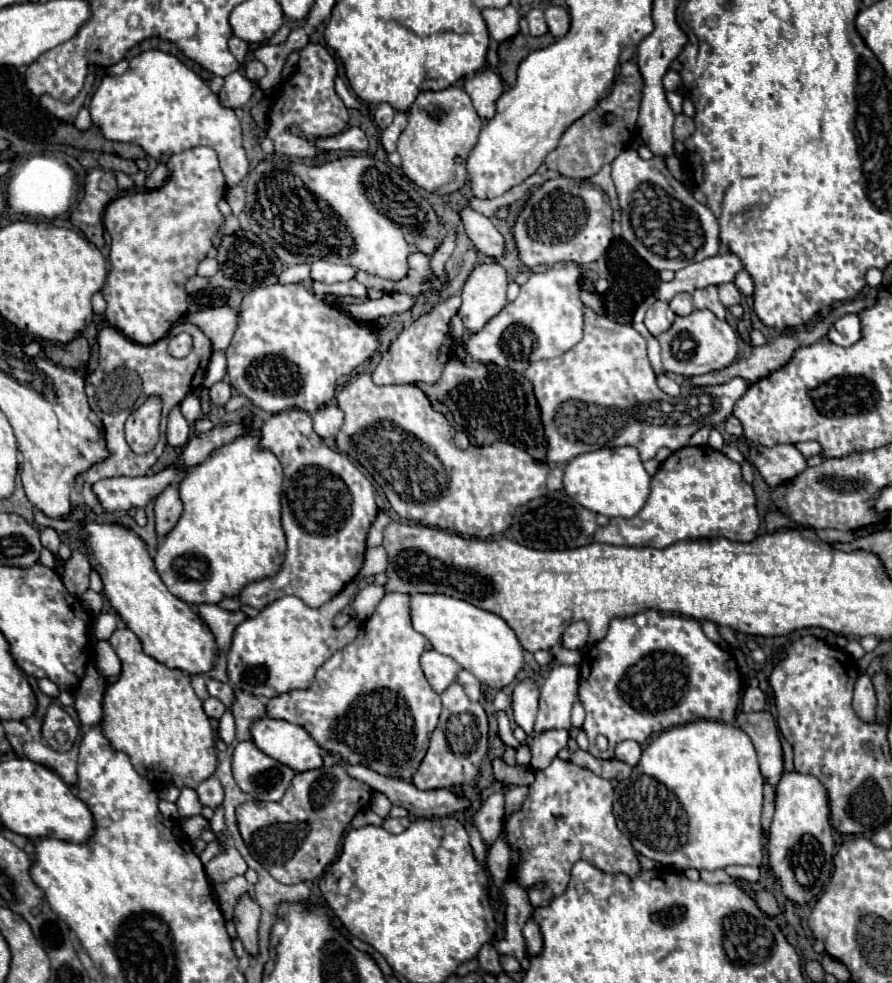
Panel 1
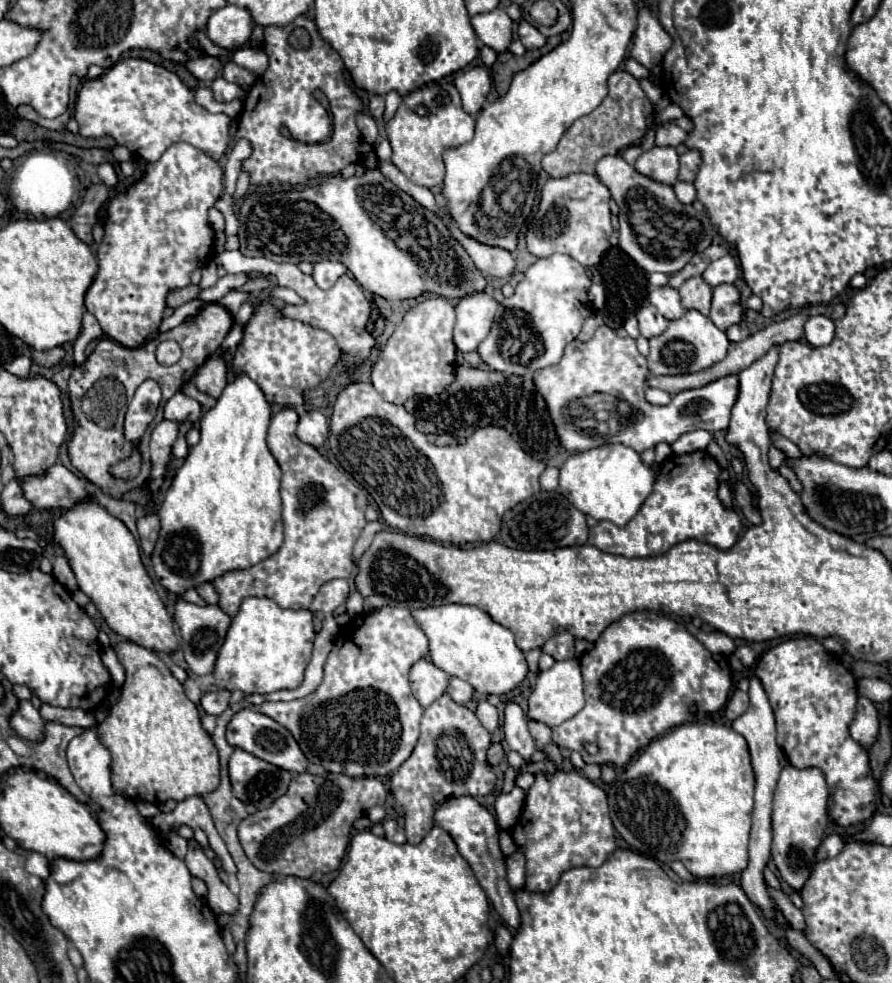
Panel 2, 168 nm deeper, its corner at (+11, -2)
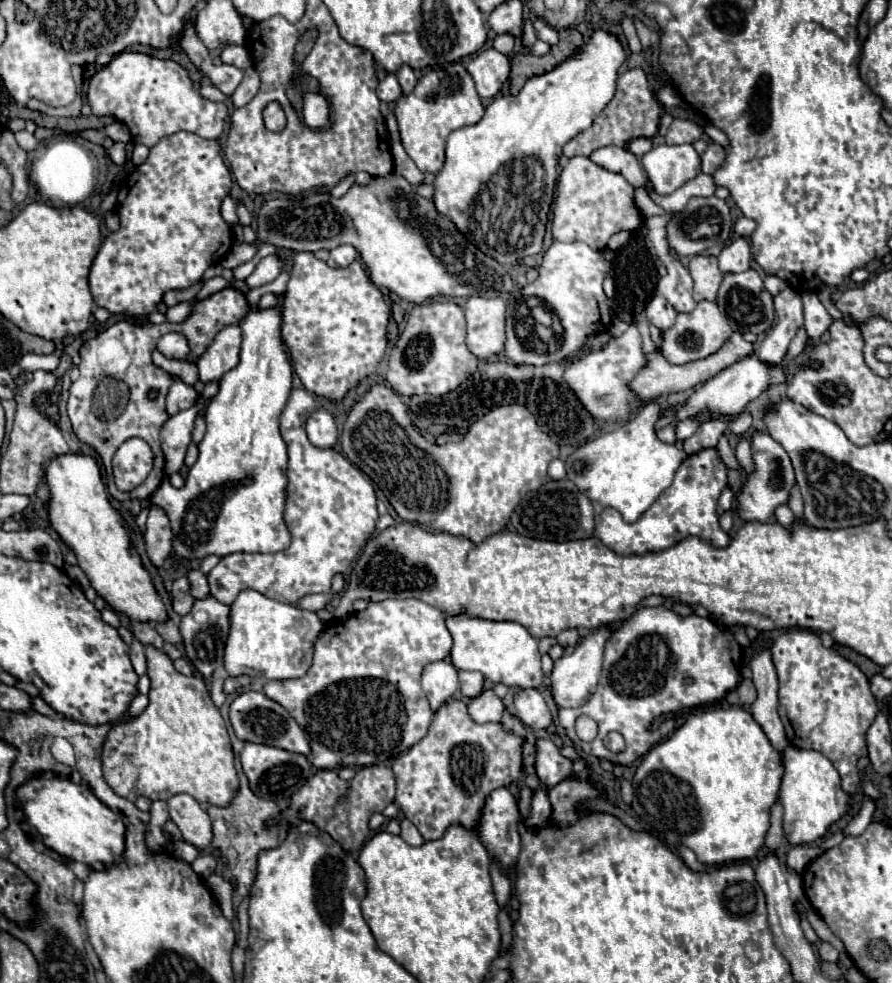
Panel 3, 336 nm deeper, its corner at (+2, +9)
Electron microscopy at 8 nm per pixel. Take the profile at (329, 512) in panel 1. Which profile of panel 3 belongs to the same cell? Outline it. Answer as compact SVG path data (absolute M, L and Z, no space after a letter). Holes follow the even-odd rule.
M299 387L293 389L287 407L281 413L281 435L289 447L289 463L287 463L287 499L285 499L285 523L291 533L291 545L279 553L231 553L225 555L207 575L211 595L225 605L231 605L239 591L255 589L275 601L295 603L303 595L309 593L329 593L333 575L347 573L353 567L355 557L359 555L365 541L375 533L375 523L379 519L377 513L377 497L373 485L367 481L365 473L351 465L339 451L335 449L317 449L309 443L305 435L305 419L315 411L315 397Z

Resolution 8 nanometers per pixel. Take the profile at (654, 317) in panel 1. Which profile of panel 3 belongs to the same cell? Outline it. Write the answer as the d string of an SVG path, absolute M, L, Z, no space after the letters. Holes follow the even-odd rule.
M653 297L647 307L645 307L645 317L651 325L655 325L659 331L669 329L675 323L677 311L663 299L663 297Z

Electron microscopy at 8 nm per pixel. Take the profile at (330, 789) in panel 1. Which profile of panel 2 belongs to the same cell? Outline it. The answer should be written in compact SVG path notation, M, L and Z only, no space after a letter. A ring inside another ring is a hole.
M304 772L294 776L286 794L274 800L274 804L264 810L264 826L260 822L252 822L250 818L244 818L238 826L238 838L250 862L262 872L280 874L280 876L298 876L298 878L328 874L338 870L338 866L342 864L346 846L350 842L352 822L362 814L366 814L370 806L382 806L386 794L388 792L384 784L376 778L352 778L346 774L332 774L332 772L328 776L314 776L310 772Z

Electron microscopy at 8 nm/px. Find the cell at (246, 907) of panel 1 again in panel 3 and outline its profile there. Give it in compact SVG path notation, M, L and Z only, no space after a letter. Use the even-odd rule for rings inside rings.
M173 795L167 801L167 811L187 843L197 847L207 847L211 843L211 819L191 795Z

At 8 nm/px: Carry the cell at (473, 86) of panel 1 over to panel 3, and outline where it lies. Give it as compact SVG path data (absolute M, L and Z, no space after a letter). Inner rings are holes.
M485 49L473 57L467 71L475 79L479 97L493 99L509 79L509 59L495 49Z

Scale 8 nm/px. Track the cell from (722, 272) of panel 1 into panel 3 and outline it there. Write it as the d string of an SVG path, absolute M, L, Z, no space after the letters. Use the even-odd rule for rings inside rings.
M737 237L719 255L719 269L723 273L747 271L749 263L751 263L751 247L749 247L749 243L747 243L745 237Z

